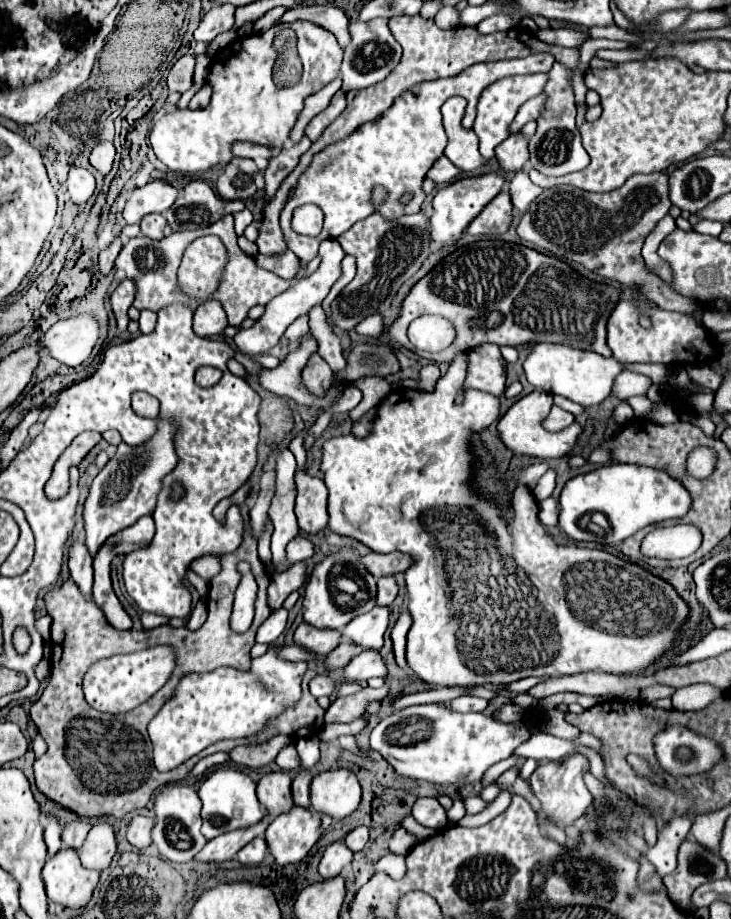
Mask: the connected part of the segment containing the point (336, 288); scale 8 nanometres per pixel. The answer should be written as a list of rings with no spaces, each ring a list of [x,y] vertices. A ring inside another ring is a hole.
[[[345,255],[345,259],[341,261],[341,279],[331,287],[331,291],[329,291],[329,297],[323,301],[323,309],[325,309],[325,313],[329,313],[329,303],[335,299],[335,295],[343,289],[343,287],[347,287],[347,283],[355,277],[355,271],[357,271],[357,267],[355,267],[355,259],[351,257],[351,255]]]

